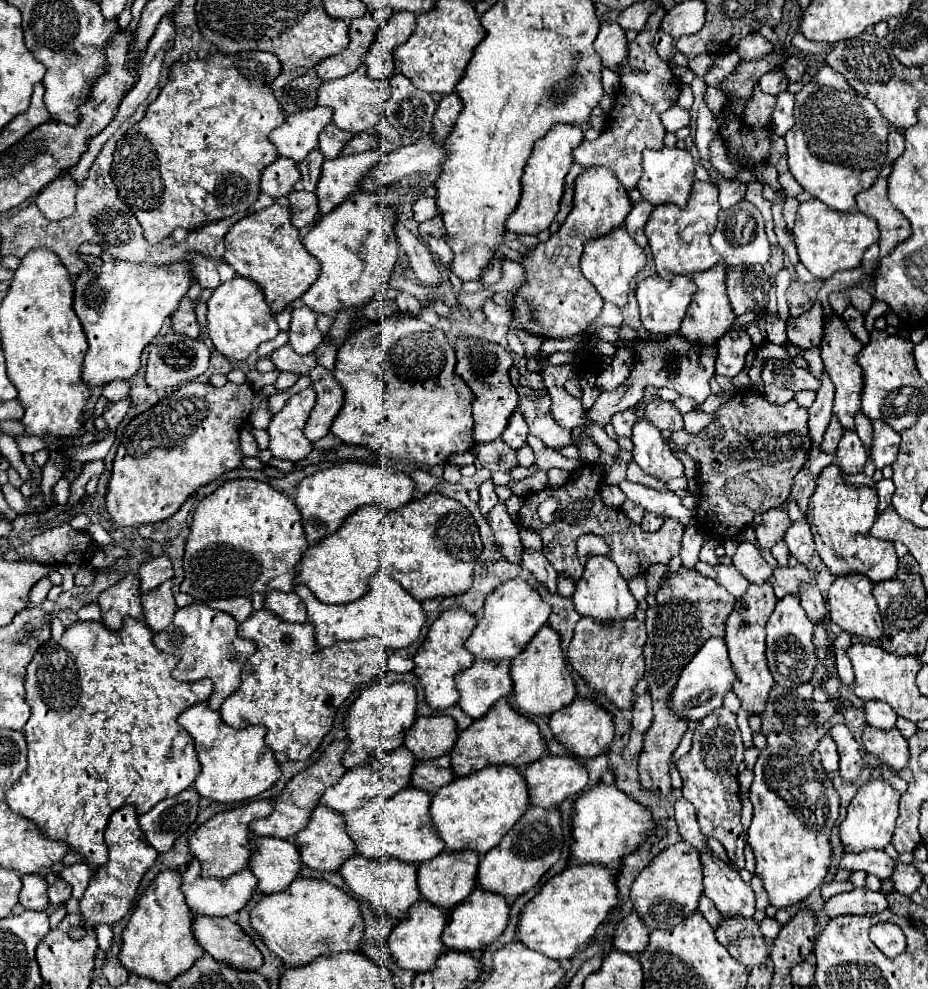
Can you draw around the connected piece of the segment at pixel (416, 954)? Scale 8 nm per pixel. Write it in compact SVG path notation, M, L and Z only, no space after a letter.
M424 899L414 903L410 907L408 915L392 929L392 933L388 937L388 949L392 955L392 963L400 969L408 969L414 973L424 973L424 971L432 969L436 957L442 953L440 935L442 935L444 925L446 925L446 917L438 907L430 905Z

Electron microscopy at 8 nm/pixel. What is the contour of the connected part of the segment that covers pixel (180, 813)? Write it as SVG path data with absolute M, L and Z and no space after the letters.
M190 787L172 799L160 801L148 813L138 817L140 829L158 853L168 851L174 841L196 821L198 799L200 795Z

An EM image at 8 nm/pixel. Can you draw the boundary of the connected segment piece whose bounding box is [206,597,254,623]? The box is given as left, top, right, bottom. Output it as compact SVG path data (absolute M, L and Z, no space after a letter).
M232 597L232 599L216 599L216 601L208 601L206 605L214 607L214 609L220 609L220 611L226 611L230 613L238 623L246 621L250 617L250 613L254 611L252 609L252 599L250 597Z

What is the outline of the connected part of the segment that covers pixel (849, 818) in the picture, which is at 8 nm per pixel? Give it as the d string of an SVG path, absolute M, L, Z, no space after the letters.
M882 779L864 783L848 805L846 819L840 823L840 843L846 853L862 853L866 849L884 849L892 841L894 823L898 817L900 793Z

